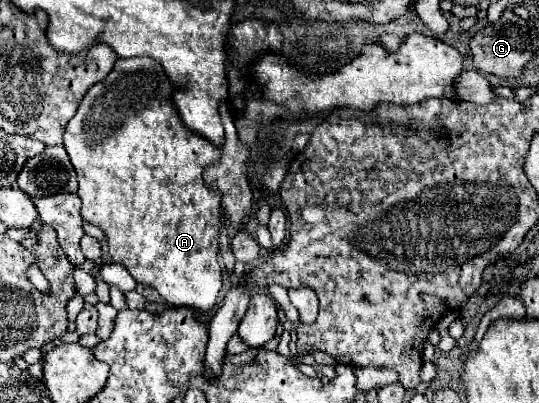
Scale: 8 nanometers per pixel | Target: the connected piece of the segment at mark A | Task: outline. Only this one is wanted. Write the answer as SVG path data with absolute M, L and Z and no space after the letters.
M140 56L140 58L118 58L112 72L106 76L106 80L94 84L76 116L68 122L68 128L64 132L64 148L70 156L70 162L74 164L74 170L78 174L78 196L82 200L82 218L88 220L90 224L98 226L106 238L108 238L108 246L110 246L110 258L112 262L118 262L118 264L124 264L124 268L132 274L132 278L138 282L138 284L144 284L144 286L150 286L154 288L168 304L172 306L186 306L186 308L192 308L192 310L198 310L202 314L210 312L212 306L216 304L218 300L218 292L220 292L220 286L222 286L222 270L220 270L220 264L218 264L218 226L220 226L220 192L212 186L212 184L206 184L204 178L202 178L202 172L208 164L216 164L216 160L220 160L220 148L206 140L204 136L192 132L190 128L184 126L184 122L180 120L178 116L178 110L174 108L174 102L172 102L172 92L174 92L174 86L172 82L168 80L168 74L164 72L162 64L150 56Z

